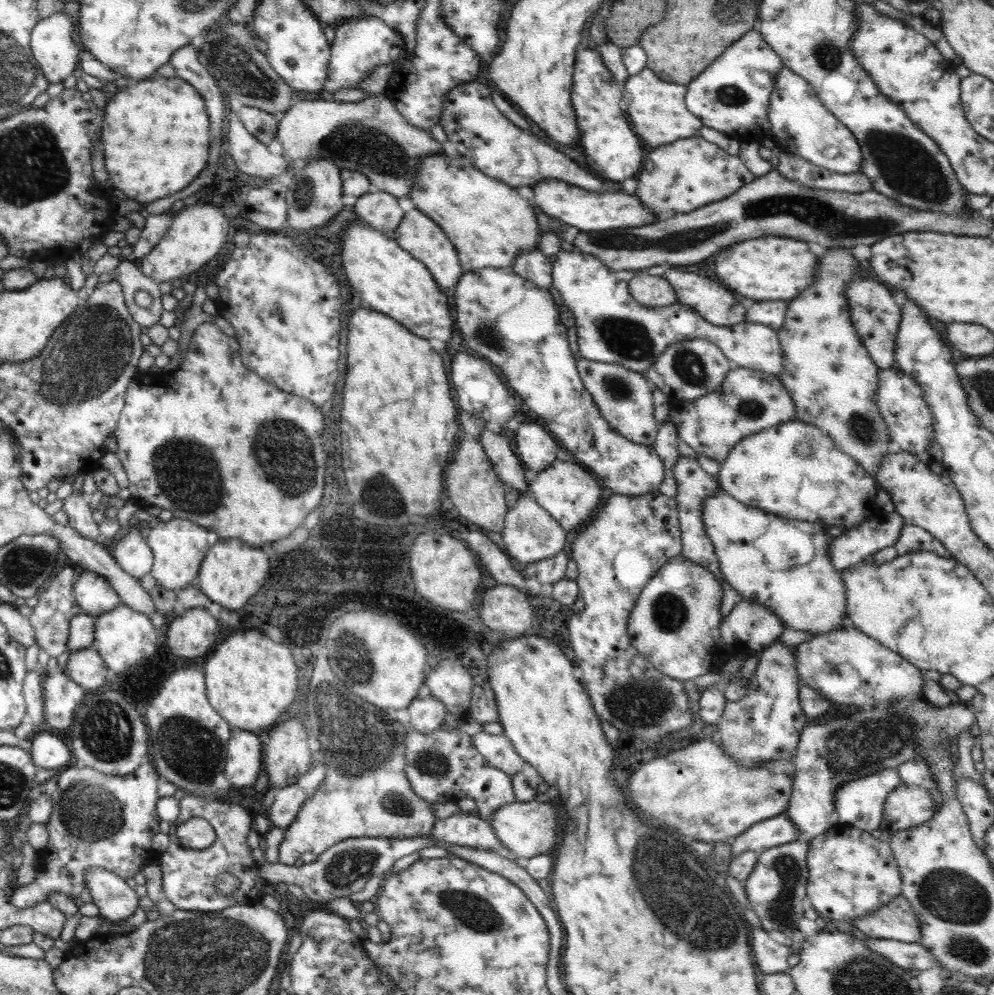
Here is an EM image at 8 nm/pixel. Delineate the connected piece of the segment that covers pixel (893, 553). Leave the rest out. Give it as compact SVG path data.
M908 524L903 526L902 534L894 546L888 546L888 548L876 552L870 559L874 562L888 562L896 559L897 556L916 553L917 551L932 552L943 558L953 559L942 542L936 540L926 530Z

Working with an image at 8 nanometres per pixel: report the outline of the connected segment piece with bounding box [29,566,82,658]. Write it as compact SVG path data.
M71 566L62 568L48 584L48 588L38 594L38 605L33 608L29 616L30 624L34 629L39 648L50 657L56 658L60 654L72 654L74 650L69 647L69 624L71 618L82 611L73 596L74 583L79 579L79 574Z

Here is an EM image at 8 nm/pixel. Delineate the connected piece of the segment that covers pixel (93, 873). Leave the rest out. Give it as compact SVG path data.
M92 866L85 874L85 886L104 919L124 920L138 908L136 891L111 870Z

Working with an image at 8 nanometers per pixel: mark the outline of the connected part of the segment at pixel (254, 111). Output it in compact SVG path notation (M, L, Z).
M242 106L237 117L242 121L246 130L262 144L268 146L272 144L272 140L276 140L279 123L268 112L264 112L260 108Z

